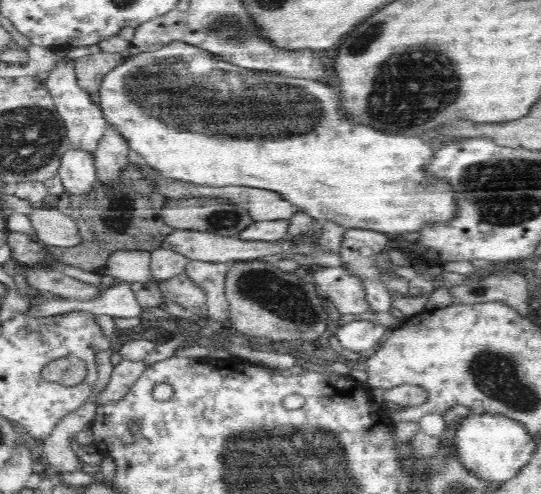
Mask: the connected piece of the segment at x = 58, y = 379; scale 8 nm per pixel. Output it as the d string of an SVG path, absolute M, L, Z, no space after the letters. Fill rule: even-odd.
M72 356L57 359L42 370L42 378L45 381L59 383L66 387L81 385L86 377L87 364Z

